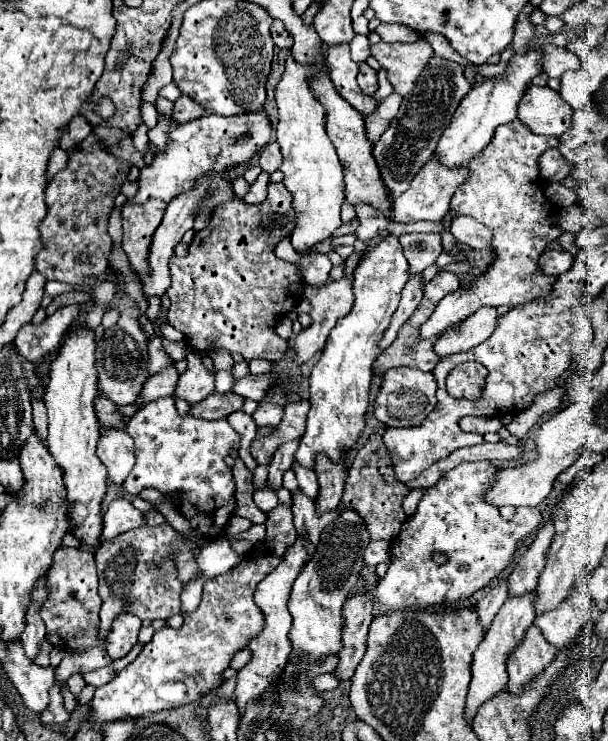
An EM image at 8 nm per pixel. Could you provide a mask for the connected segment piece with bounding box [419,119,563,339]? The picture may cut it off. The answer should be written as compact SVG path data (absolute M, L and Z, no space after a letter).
M515 119L507 125L499 125L491 143L479 157L475 157L475 161L469 163L469 177L455 191L451 209L461 215L471 215L491 229L491 247L495 257L485 273L477 275L469 285L463 285L459 291L449 293L439 301L431 317L419 329L421 339L441 335L481 307L517 307L551 291L555 277L539 271L539 249L547 249L563 233L563 229L557 225L559 207L543 193L545 183L541 183L539 177L539 157L557 145L557 137L531 133L527 125L521 125L521 121Z

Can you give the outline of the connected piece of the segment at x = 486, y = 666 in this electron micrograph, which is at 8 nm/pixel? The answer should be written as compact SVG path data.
M535 591L525 593L523 597L509 597L503 603L503 609L499 609L499 613L495 615L495 621L491 623L489 631L485 633L485 639L479 643L479 647L473 655L473 665L471 665L473 679L469 685L469 697L467 697L467 709L465 709L465 717L469 723L473 721L477 709L487 699L491 699L493 695L497 695L499 691L505 689L505 685L507 685L507 657L523 641L527 627L533 625L533 619L535 619L533 601L535 601Z

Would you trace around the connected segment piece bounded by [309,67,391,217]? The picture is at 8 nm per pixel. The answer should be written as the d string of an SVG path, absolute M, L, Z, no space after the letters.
M327 67L325 71L319 71L313 75L313 81L309 81L313 95L317 97L317 101L325 107L325 131L331 137L337 155L345 167L345 195L347 201L351 201L353 205L357 205L359 201L371 203L373 207L379 207L385 217L389 217L391 211L391 201L387 195L387 189L383 187L381 175L379 175L379 167L373 159L373 143L367 139L365 135L365 123L363 123L363 115L353 109L347 101L343 101L339 97L339 93L335 93L335 87L331 85L331 79L327 77Z

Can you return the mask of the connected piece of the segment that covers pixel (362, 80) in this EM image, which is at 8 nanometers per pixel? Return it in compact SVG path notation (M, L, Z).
M359 63L357 83L365 95L373 95L377 91L377 73L367 63Z

